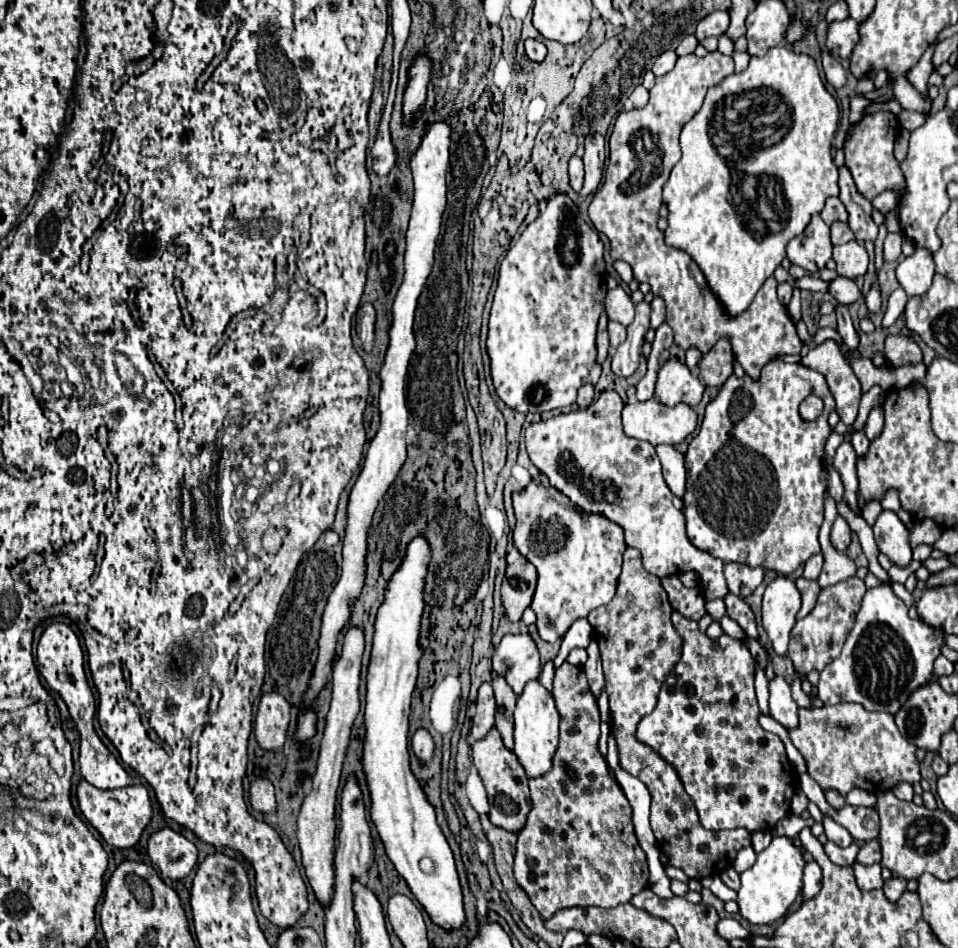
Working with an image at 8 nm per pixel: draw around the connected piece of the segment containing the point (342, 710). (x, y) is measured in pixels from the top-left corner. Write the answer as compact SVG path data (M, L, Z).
M350 626L344 636L342 654L334 666L332 674L332 704L326 718L326 730L320 744L318 768L312 776L312 786L304 798L302 810L298 814L298 842L302 850L302 866L316 900L328 908L334 894L334 852L336 852L336 794L340 784L342 760L350 740L350 728L358 714L358 684L360 684L360 660L364 652L364 634L360 628Z

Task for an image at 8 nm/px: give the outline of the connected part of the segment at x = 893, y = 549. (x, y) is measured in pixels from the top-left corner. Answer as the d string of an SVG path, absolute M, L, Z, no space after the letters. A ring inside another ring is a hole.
M884 510L874 526L874 536L876 544L882 554L886 554L894 564L898 566L908 566L912 560L912 548L908 544L908 530L896 516L896 512Z

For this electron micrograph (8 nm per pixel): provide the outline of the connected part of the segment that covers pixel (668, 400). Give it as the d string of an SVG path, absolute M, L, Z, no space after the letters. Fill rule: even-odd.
M670 356L658 370L656 380L656 398L666 406L676 406L680 402L696 406L702 400L704 382L698 376L692 376L690 368L678 358Z

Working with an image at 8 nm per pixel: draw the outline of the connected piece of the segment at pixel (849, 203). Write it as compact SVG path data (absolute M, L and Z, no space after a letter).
M840 166L840 180L838 180L838 186L840 186L840 200L844 202L850 218L848 218L848 226L852 228L852 232L856 234L858 240L866 242L876 242L876 236L878 236L878 226L874 224L872 220L872 202L866 200L854 180L852 180L852 174L846 166Z

